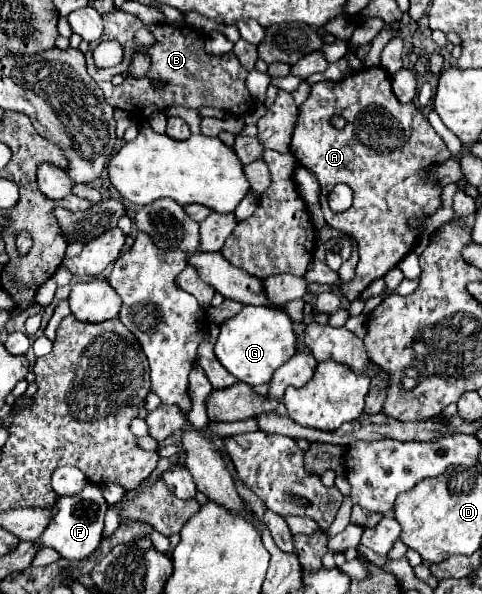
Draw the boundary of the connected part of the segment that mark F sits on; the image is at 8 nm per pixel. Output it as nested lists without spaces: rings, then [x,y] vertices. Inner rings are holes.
[[[88,483],[80,493],[70,495],[70,497],[58,497],[56,503],[56,513],[50,517],[48,527],[44,529],[44,533],[34,541],[40,547],[50,547],[56,553],[60,553],[60,557],[64,559],[86,559],[88,555],[92,555],[100,541],[102,541],[102,529],[104,529],[104,515],[106,515],[108,503],[102,497],[102,491],[98,485]]]

